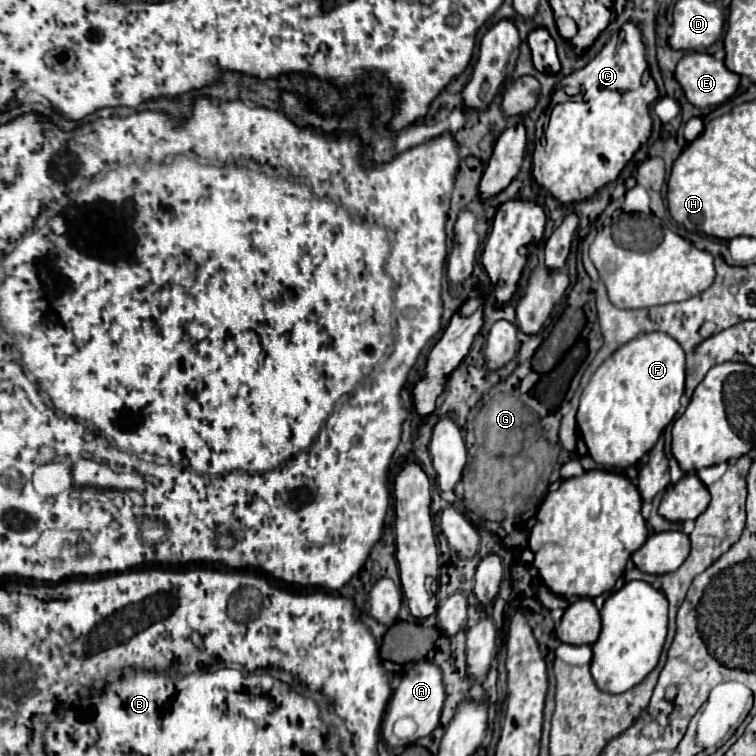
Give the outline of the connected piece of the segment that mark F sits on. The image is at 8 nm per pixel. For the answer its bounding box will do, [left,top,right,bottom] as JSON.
[577,332,685,468]

